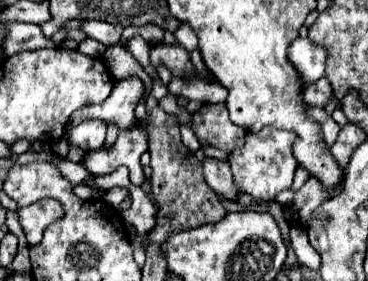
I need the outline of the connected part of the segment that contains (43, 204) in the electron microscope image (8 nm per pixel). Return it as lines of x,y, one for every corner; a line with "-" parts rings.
41,199
29,207
19,209
19,219
21,219
21,227
25,233
27,245
29,247
39,245
43,231
53,221
59,221
61,217
63,217
63,209
57,199

